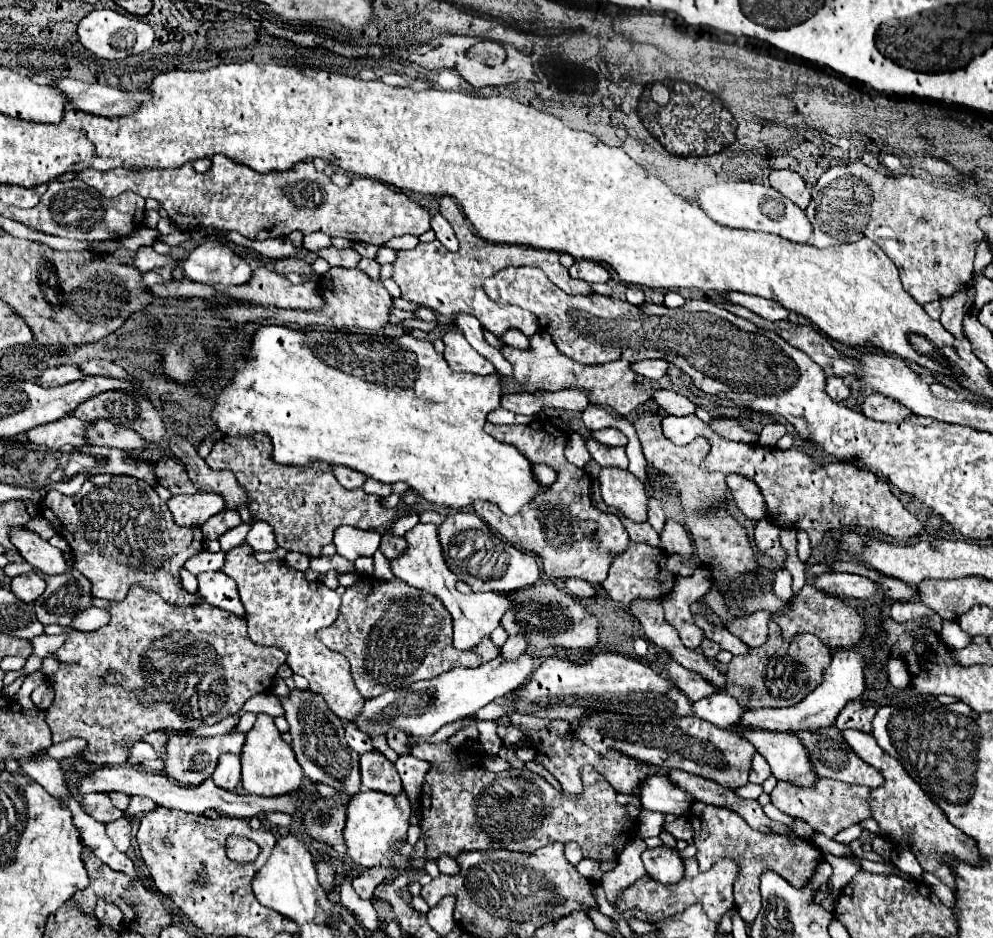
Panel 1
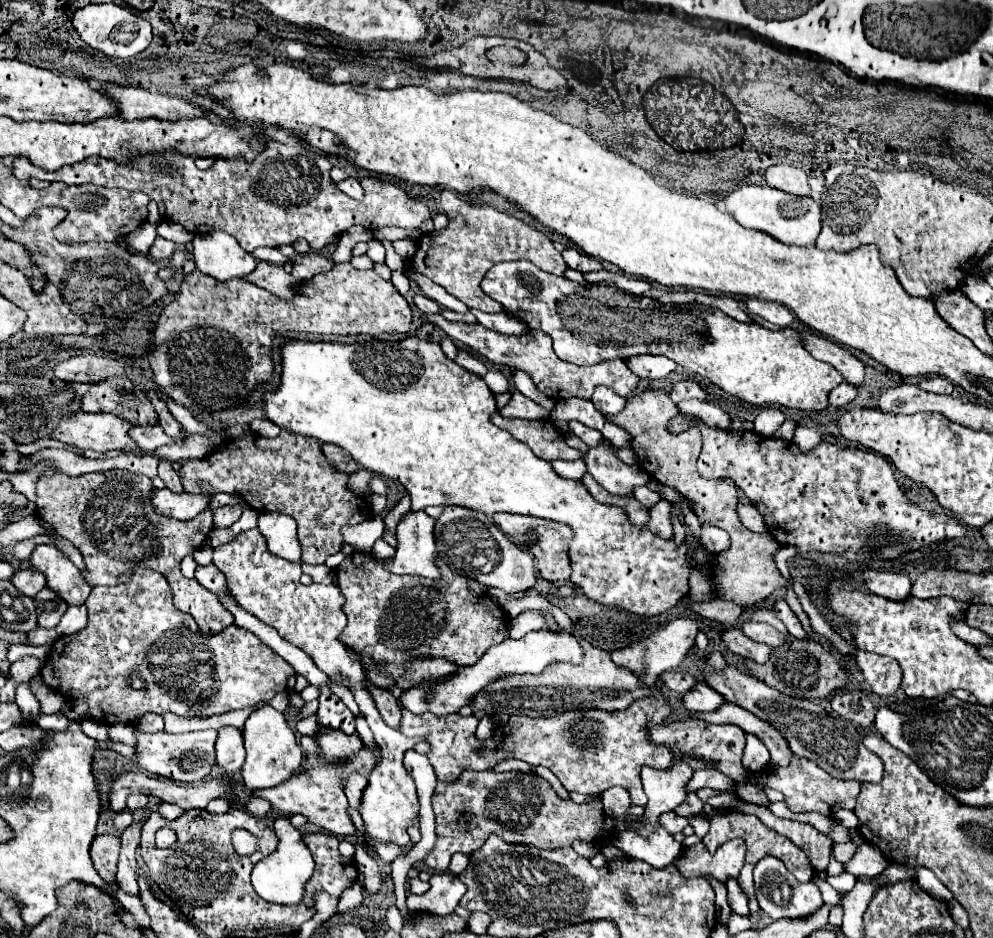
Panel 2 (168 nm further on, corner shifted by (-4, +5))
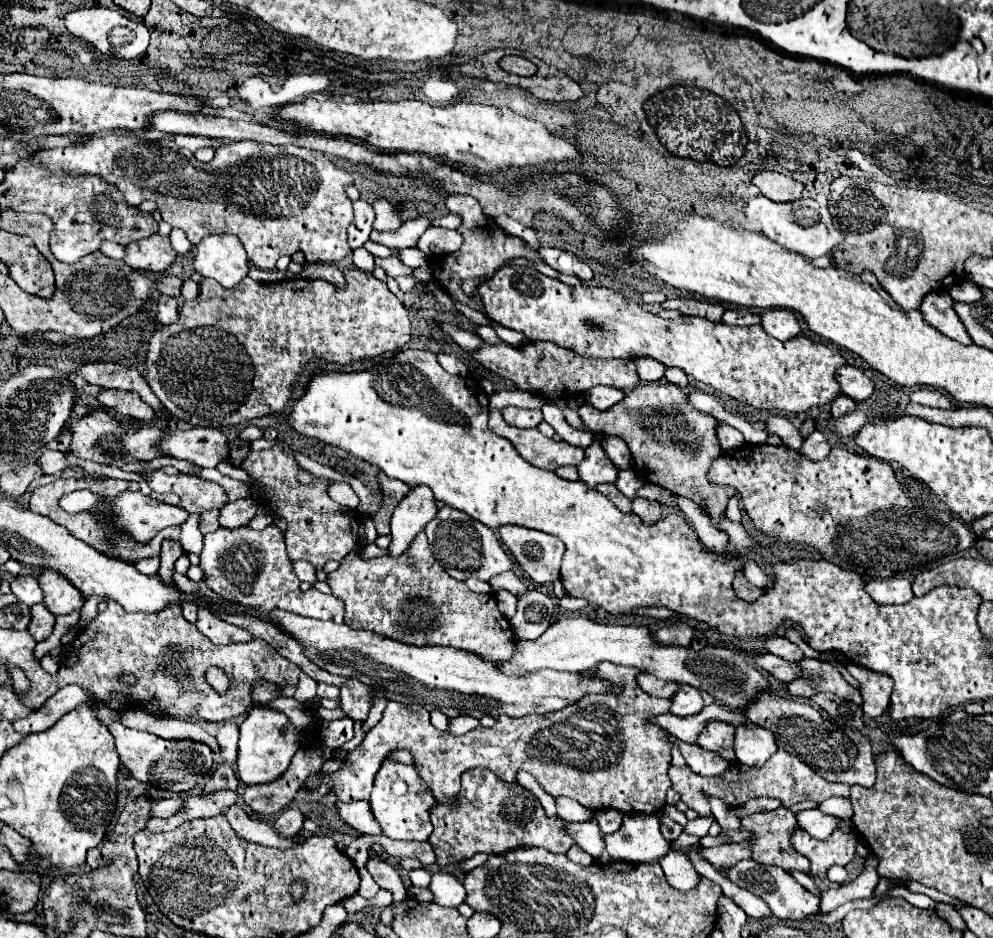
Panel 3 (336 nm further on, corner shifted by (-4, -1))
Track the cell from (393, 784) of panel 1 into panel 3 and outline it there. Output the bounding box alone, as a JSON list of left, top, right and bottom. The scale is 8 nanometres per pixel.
[340,680,374,720]

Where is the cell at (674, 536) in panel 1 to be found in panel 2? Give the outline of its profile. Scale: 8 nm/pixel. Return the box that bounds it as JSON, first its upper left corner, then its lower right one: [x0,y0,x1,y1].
[648,500,674,540]

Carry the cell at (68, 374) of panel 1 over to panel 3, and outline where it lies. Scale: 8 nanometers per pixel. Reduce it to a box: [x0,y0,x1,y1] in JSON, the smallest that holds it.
[76,362,162,416]

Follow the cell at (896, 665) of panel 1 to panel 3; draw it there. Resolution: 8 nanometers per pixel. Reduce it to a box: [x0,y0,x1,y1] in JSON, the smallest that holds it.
[846,664,892,718]

